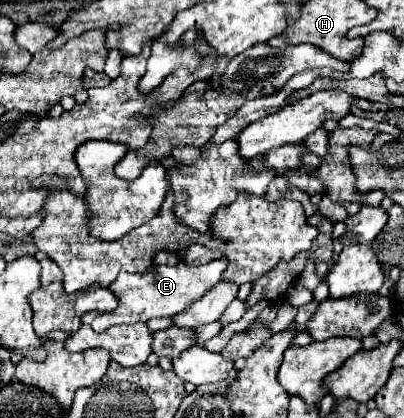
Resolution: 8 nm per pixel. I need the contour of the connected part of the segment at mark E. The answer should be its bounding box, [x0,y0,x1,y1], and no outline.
[82,259,228,333]

